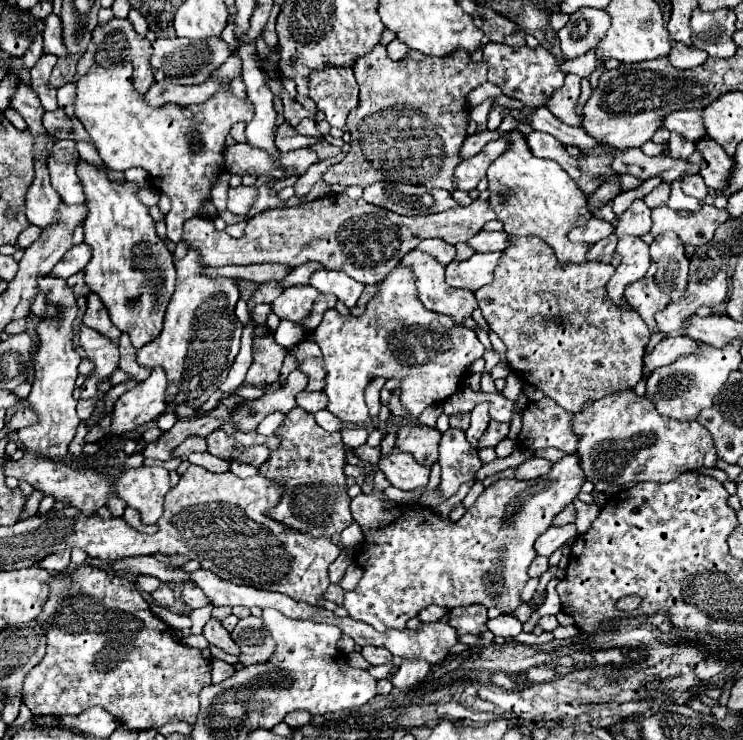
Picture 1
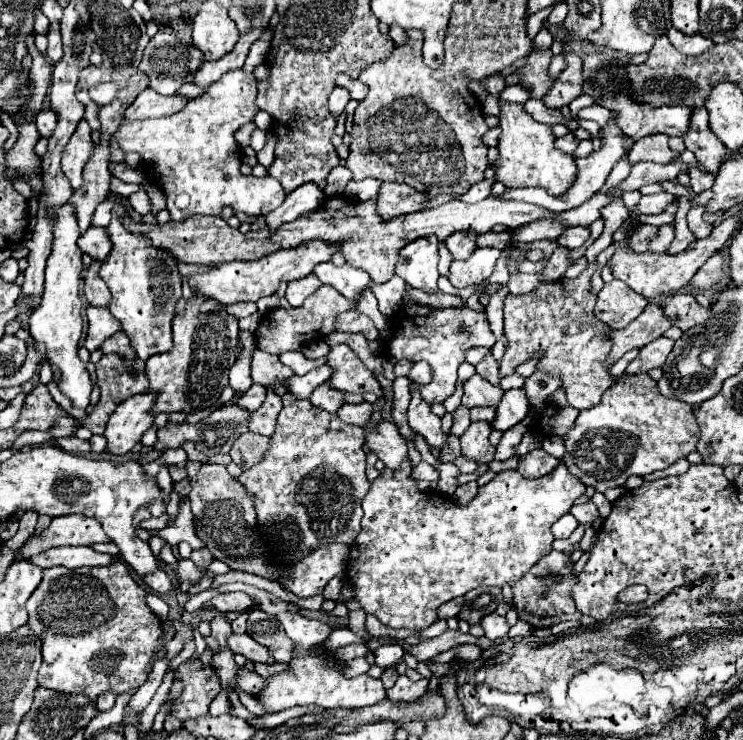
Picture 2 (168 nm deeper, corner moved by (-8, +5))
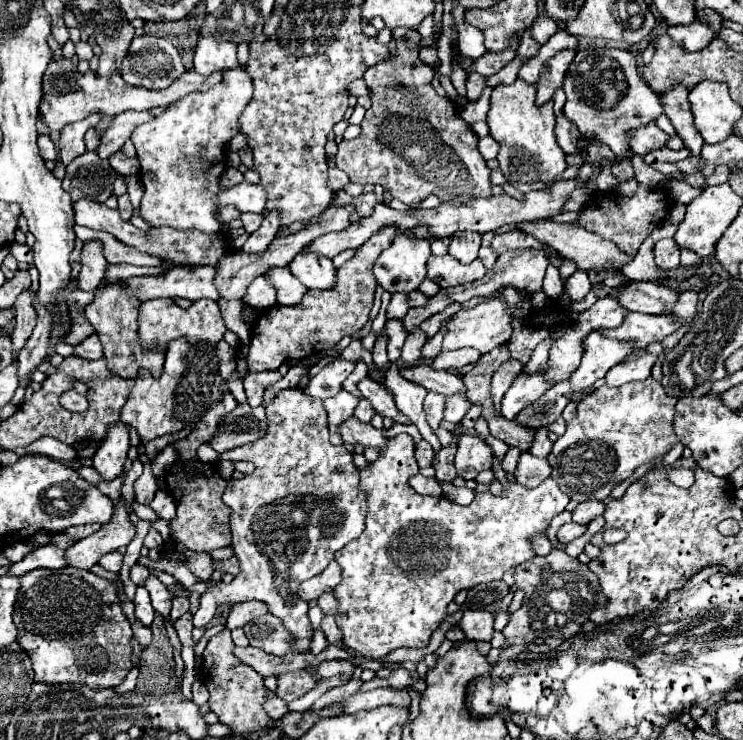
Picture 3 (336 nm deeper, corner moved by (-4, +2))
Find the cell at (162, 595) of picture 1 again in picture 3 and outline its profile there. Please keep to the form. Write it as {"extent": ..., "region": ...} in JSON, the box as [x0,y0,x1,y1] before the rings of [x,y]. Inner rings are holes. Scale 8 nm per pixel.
{"extent":[130,564,150,586],"region":[[[134,564],[130,568],[130,580],[136,584],[136,586],[142,586],[146,582],[146,578],[150,576],[150,570],[146,566],[140,566],[140,564]]]}

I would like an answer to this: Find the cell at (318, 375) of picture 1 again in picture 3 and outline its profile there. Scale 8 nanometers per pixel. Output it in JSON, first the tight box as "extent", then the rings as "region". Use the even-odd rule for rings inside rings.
{"extent":[358,376,410,424],"region":[[[366,376],[366,378],[362,378],[362,382],[358,384],[358,388],[360,388],[362,396],[372,402],[376,414],[390,416],[394,422],[400,422],[400,424],[410,424],[410,420],[404,414],[398,412],[392,394],[382,384],[378,384],[378,382],[370,380],[370,376]]]}

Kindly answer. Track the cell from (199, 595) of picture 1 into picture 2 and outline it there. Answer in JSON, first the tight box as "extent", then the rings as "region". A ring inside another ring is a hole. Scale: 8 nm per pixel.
{"extent":[210,593,254,611],"region":[[[218,593],[212,597],[210,605],[216,611],[240,611],[246,607],[254,607],[254,601],[246,593]]]}

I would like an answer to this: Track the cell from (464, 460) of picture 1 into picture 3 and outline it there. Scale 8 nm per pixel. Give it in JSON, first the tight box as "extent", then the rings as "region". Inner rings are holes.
{"extent":[444,394,472,424],"region":[[[452,394],[452,396],[446,396],[444,420],[458,424],[458,422],[464,418],[464,414],[468,412],[468,408],[470,408],[470,406],[472,406],[472,402],[470,402],[466,396],[462,396],[462,394]]]}

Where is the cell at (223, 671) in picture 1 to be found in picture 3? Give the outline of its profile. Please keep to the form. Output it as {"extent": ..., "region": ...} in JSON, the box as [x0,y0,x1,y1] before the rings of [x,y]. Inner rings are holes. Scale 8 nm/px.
{"extent":[264,696,288,718],"region":[[[268,696],[268,702],[264,704],[264,710],[270,718],[282,718],[288,712],[288,704],[278,696]]]}

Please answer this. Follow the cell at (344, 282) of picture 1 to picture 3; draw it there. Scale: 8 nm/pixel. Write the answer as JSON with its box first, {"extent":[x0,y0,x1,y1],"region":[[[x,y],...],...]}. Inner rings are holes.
{"extent":[288,254,336,290],"region":[[[298,254],[290,264],[288,270],[306,286],[316,290],[332,288],[336,282],[336,268],[330,258],[322,258],[322,254]]]}

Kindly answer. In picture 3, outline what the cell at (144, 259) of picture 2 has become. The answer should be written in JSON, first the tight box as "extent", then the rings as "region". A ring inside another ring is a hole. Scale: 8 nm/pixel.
{"extent":[86,284,164,378],"region":[[[102,284],[96,292],[94,302],[86,308],[86,318],[94,326],[96,336],[104,348],[104,360],[112,374],[120,378],[136,378],[140,368],[152,366],[152,374],[160,376],[164,366],[164,356],[158,350],[146,350],[138,338],[138,306],[134,292],[124,284]]]}

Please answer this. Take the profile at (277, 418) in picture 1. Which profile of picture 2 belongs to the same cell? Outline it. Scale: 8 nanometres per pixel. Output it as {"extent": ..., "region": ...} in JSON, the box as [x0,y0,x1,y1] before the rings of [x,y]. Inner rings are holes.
{"extent":[252,351,294,395],"region":[[[254,351],[252,357],[252,381],[260,383],[264,387],[274,387],[276,395],[284,395],[286,387],[282,385],[282,379],[286,379],[286,375],[294,375],[288,367],[284,367],[276,355],[270,353],[262,353],[262,351]]]}

